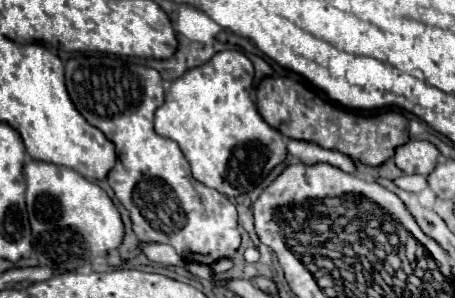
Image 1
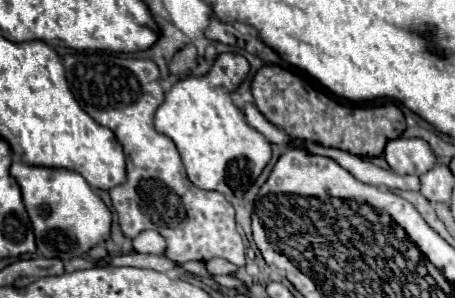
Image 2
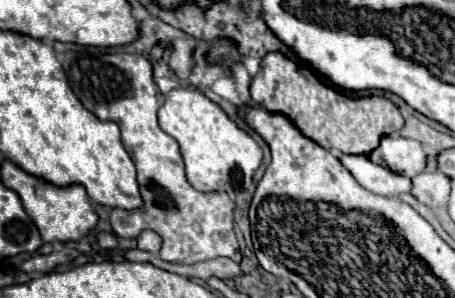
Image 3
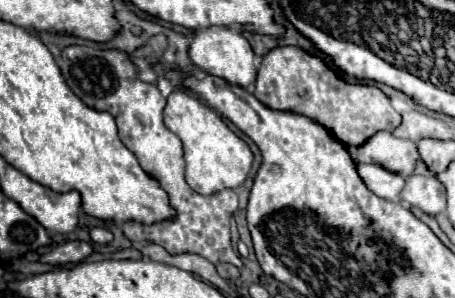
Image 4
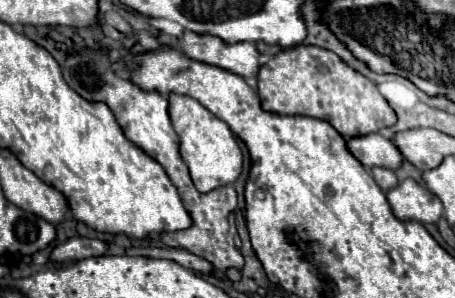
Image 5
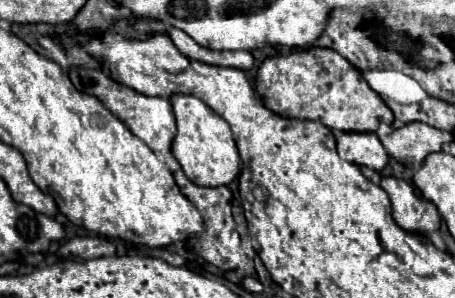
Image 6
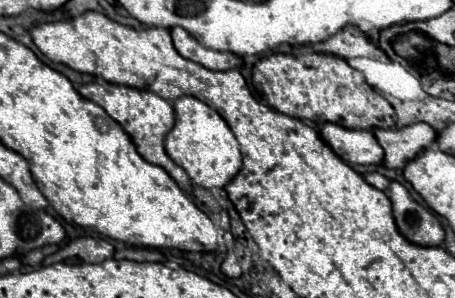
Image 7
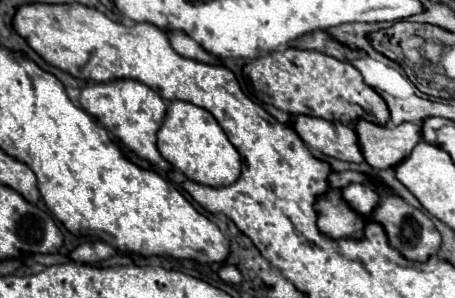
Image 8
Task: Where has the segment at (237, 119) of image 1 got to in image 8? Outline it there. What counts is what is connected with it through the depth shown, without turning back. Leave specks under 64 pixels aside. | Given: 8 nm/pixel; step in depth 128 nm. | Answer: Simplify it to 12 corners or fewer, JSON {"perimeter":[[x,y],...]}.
{"perimeter":[[170,102],[158,150],[186,178],[236,182],[240,154],[216,118]]}

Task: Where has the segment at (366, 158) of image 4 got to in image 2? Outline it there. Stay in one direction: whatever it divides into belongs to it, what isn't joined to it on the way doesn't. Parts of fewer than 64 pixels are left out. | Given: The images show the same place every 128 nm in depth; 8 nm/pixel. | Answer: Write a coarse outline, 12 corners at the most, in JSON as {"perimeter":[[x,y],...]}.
{"perimeter":[[396,138],[384,158],[396,174],[424,174],[436,162],[422,138]]}

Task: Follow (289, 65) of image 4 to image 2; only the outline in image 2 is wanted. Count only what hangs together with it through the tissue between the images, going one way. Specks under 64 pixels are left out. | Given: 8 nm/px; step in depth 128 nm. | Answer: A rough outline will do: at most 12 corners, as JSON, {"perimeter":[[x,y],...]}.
{"perimeter":[[276,64],[256,108],[292,138],[382,156],[406,124],[394,104],[350,106]]}

